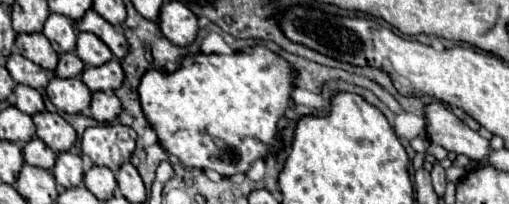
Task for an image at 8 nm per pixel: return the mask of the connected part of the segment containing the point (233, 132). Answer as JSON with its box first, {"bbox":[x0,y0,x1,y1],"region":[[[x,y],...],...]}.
{"bbox":[138,46,292,176],"region":[[[254,46],[250,54],[192,54],[180,60],[180,68],[174,72],[146,70],[138,84],[138,96],[146,120],[156,130],[158,142],[168,154],[176,156],[186,168],[216,170],[222,176],[232,176],[246,172],[256,158],[266,158],[278,144],[276,122],[290,100],[292,80],[292,66],[284,58],[262,46]]]}

